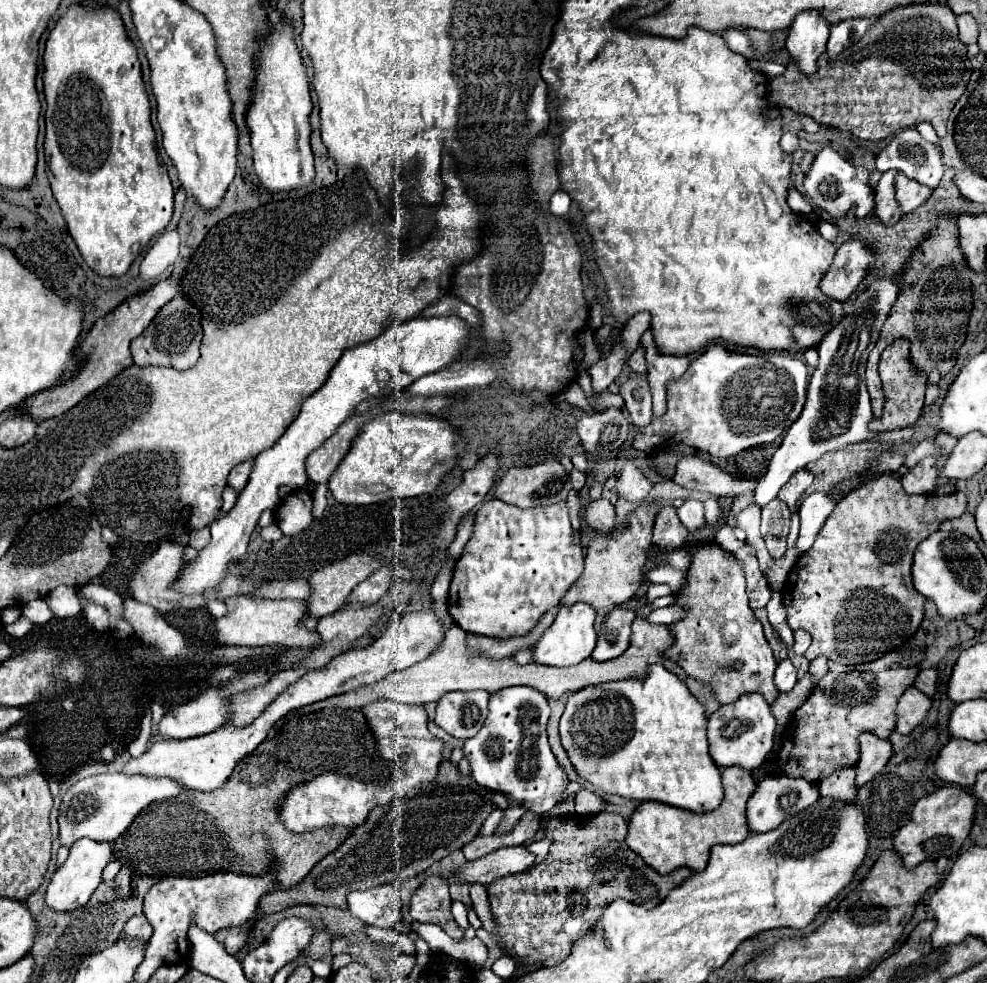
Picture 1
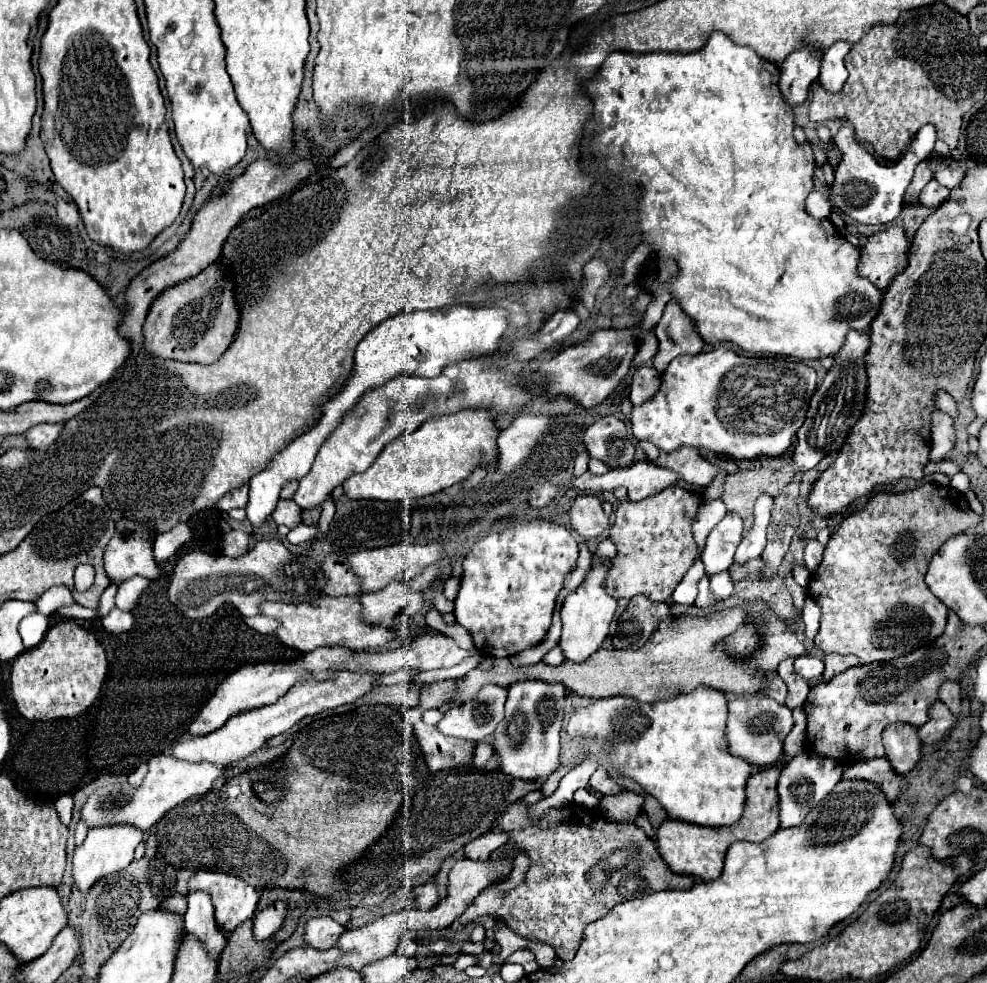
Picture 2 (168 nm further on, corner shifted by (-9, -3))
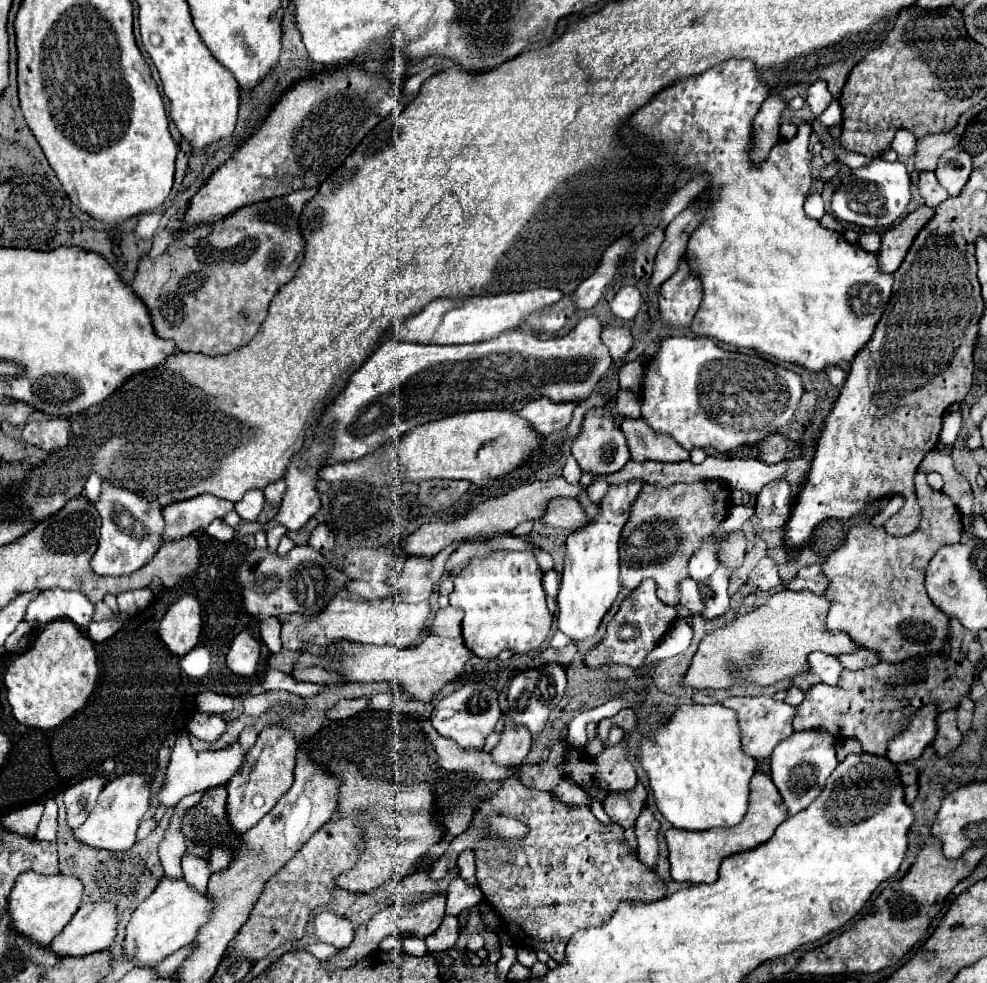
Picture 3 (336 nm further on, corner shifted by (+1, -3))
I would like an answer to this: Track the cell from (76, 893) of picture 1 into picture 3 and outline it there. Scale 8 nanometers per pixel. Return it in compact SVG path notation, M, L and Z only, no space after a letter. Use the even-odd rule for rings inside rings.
M127 773L125 777L117 777L105 785L93 811L89 813L87 821L75 829L75 839L93 849L107 849L107 851L125 851L131 849L135 843L135 833L139 827L141 817L147 813L151 801L149 781L137 773Z

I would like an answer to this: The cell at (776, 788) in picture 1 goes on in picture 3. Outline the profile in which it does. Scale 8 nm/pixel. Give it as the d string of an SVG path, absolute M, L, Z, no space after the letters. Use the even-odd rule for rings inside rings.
M795 731L789 739L781 741L771 753L771 779L779 789L785 805L787 815L793 817L795 813L803 811L811 805L811 801L821 793L821 783L825 785L827 777L837 767L835 757L835 739L829 733L819 731Z

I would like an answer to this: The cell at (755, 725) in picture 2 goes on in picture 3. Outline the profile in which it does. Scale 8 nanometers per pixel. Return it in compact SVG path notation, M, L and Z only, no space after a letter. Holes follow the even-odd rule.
M729 697L723 701L723 705L737 713L737 723L741 729L741 747L749 757L767 759L775 745L793 733L791 719L795 707L783 701L775 701L771 697Z

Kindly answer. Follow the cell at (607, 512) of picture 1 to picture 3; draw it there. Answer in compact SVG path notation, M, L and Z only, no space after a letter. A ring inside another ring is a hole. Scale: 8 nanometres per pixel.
M573 497L553 499L547 507L547 513L541 517L541 521L547 527L561 527L571 533L589 525L589 519L587 519L583 505Z

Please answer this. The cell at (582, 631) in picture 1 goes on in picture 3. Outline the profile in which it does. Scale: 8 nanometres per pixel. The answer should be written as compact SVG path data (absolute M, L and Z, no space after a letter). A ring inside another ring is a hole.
M633 481L629 485L611 485L611 491L601 501L601 513L585 529L575 531L567 537L565 569L561 577L561 587L557 595L559 617L557 627L571 641L583 641L593 637L599 629L601 619L613 605L619 593L619 533L627 523L631 501L641 491L641 483Z

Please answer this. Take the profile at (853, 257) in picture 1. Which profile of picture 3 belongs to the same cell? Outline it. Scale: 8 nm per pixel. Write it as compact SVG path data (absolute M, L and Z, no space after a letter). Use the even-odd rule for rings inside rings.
M923 205L917 211L909 213L899 225L881 233L881 247L877 251L877 261L879 261L881 273L895 273L899 269L913 239L917 237L917 233L923 229L923 225L931 217L933 217L933 209Z

